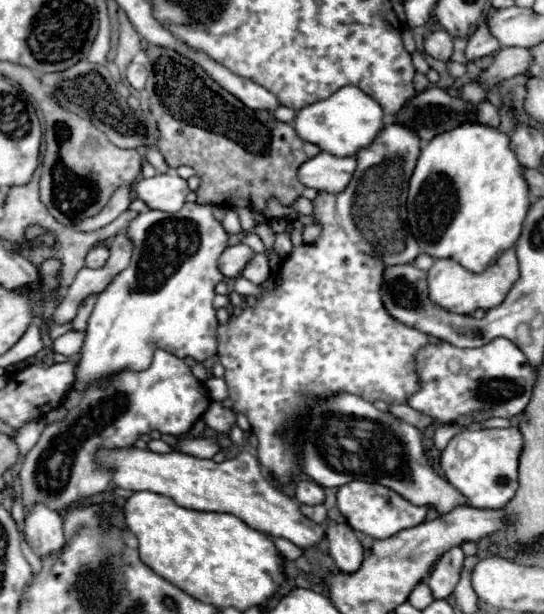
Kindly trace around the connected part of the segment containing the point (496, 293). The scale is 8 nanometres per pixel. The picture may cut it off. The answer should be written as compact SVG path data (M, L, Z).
M514 248L506 250L492 266L488 266L480 274L466 270L462 264L458 264L452 258L440 258L428 270L428 296L432 298L432 302L436 302L436 306L440 306L448 312L474 314L476 308L490 310L490 308L500 306L518 278L520 278L520 270L518 270L518 260L516 260Z

